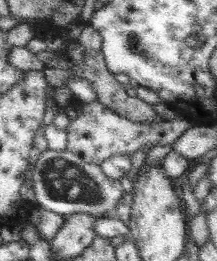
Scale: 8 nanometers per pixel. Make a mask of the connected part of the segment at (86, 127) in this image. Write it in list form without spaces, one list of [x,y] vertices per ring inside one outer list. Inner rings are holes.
[[[99,100],[93,104],[81,104],[81,118],[73,120],[69,128],[69,140],[67,140],[67,152],[77,154],[83,162],[101,166],[109,158],[125,156],[131,158],[137,150],[147,150],[153,146],[173,146],[181,134],[185,134],[189,128],[193,128],[193,120],[189,116],[181,116],[177,120],[165,122],[133,122],[119,114],[115,114],[111,108],[105,108]]]

